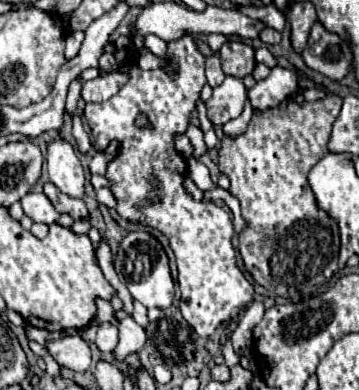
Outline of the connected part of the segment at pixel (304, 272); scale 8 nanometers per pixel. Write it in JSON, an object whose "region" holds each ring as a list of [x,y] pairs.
{"region":[[[330,94],[318,102],[298,104],[294,98],[286,98],[282,104],[270,110],[254,110],[246,132],[238,136],[224,136],[220,140],[218,168],[230,178],[230,192],[240,200],[242,218],[248,222],[240,232],[240,256],[252,278],[268,292],[290,298],[292,302],[308,300],[318,294],[330,278],[338,272],[338,224],[328,212],[322,212],[314,204],[314,194],[308,186],[310,168],[328,154],[328,140],[332,124],[340,112],[342,98]]]}

